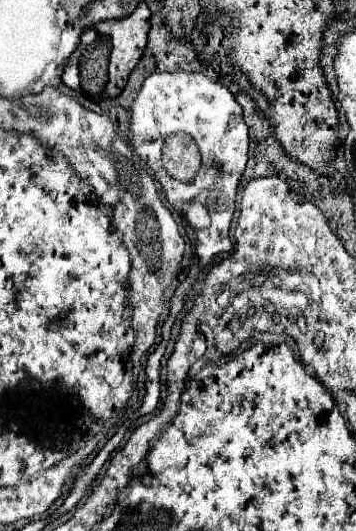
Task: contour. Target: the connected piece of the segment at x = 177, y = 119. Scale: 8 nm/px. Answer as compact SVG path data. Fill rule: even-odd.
M153 73L143 81L143 87L137 95L137 99L131 105L131 133L129 139L133 141L133 147L137 155L153 169L155 175L167 175L161 165L161 147L169 135L175 133L187 133L191 135L199 145L201 155L201 167L193 181L189 183L161 183L163 193L167 195L169 203L175 205L177 211L185 213L194 200L207 207L211 215L211 227L195 230L197 237L197 257L199 263L193 265L191 273L183 281L183 285L176 290L173 299L170 301L170 311L165 325L162 325L161 343L157 349L147 357L147 381L145 381L145 399L143 405L136 413L136 416L153 413L159 405L161 397L161 385L159 384L161 357L169 345L171 329L178 314L185 305L187 293L197 283L199 273L209 265L219 253L227 253L233 249L233 243L229 239L229 227L235 211L235 193L240 183L240 178L247 164L247 147L249 147L249 133L247 125L243 121L243 113L235 97L219 83L213 83L203 73ZM209 183L209 185L207 185ZM183 201L187 201L183 203Z

